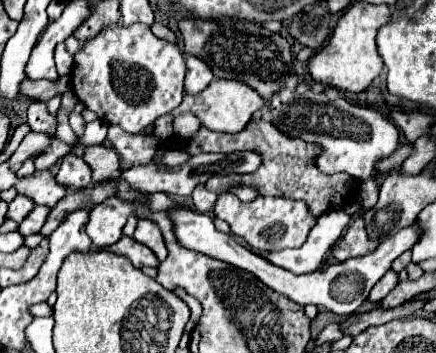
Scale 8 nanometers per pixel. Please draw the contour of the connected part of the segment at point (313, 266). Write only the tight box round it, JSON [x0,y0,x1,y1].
[263,210,351,274]

